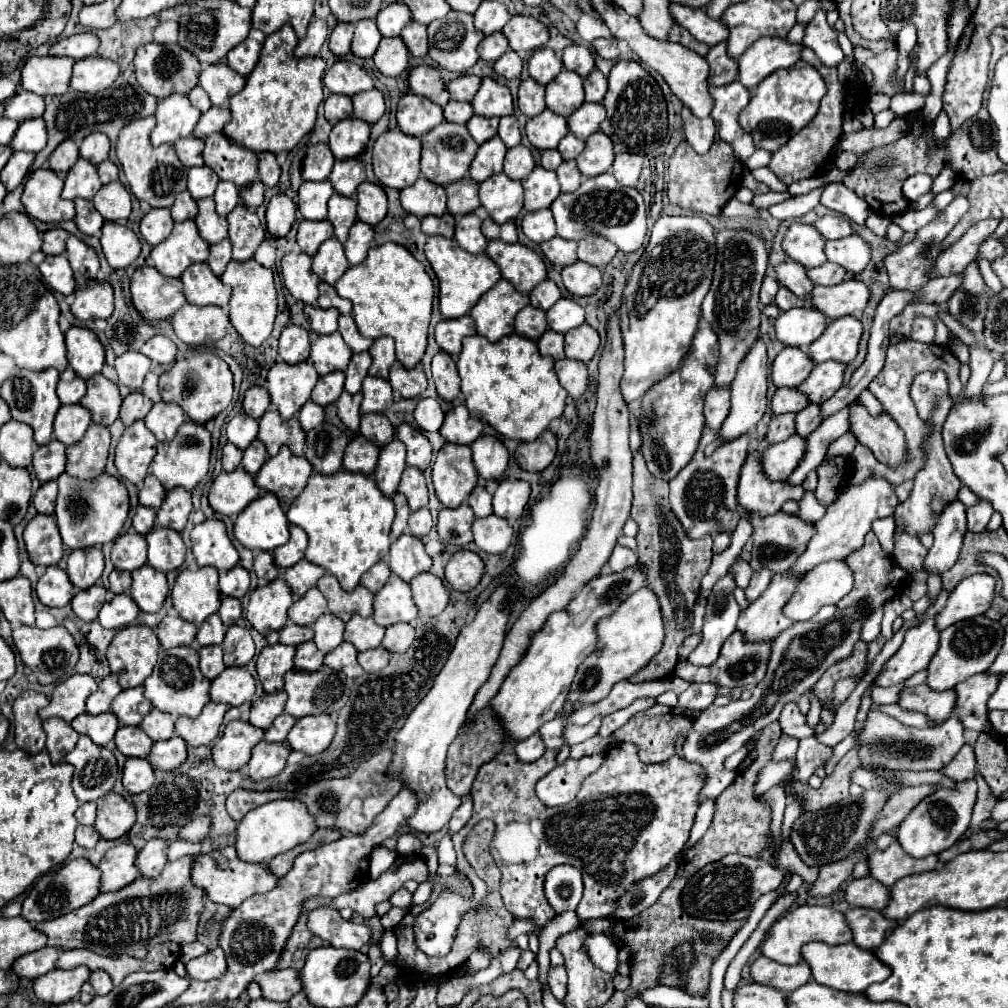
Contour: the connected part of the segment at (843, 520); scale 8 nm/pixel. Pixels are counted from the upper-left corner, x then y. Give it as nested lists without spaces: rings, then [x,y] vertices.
[[[868,478],[860,484],[850,486],[834,504],[826,508],[824,518],[816,522],[816,534],[810,540],[806,552],[798,558],[798,562],[792,566],[794,572],[808,572],[820,562],[828,560],[844,560],[850,552],[858,550],[864,544],[864,536],[870,532],[870,526],[878,518],[892,516],[894,508],[898,506],[898,496],[894,492],[894,486],[886,478]]]

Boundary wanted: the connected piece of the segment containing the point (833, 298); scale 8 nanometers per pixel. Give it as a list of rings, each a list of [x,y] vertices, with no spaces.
[[[844,280],[838,286],[816,286],[812,306],[830,320],[842,316],[862,316],[870,300],[870,288],[862,280]]]

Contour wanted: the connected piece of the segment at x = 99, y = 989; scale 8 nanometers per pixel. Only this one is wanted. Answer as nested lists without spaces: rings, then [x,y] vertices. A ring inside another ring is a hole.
[[[96,970],[96,972],[92,972],[92,974],[90,974],[90,984],[92,984],[92,988],[96,990],[98,996],[108,994],[108,992],[112,990],[112,980],[110,980],[108,972],[104,972],[104,970]]]

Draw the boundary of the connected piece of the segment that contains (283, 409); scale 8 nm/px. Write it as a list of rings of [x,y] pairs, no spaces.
[[[276,362],[268,372],[268,392],[282,420],[290,420],[310,400],[310,390],[318,380],[318,372],[310,362],[286,364]]]

